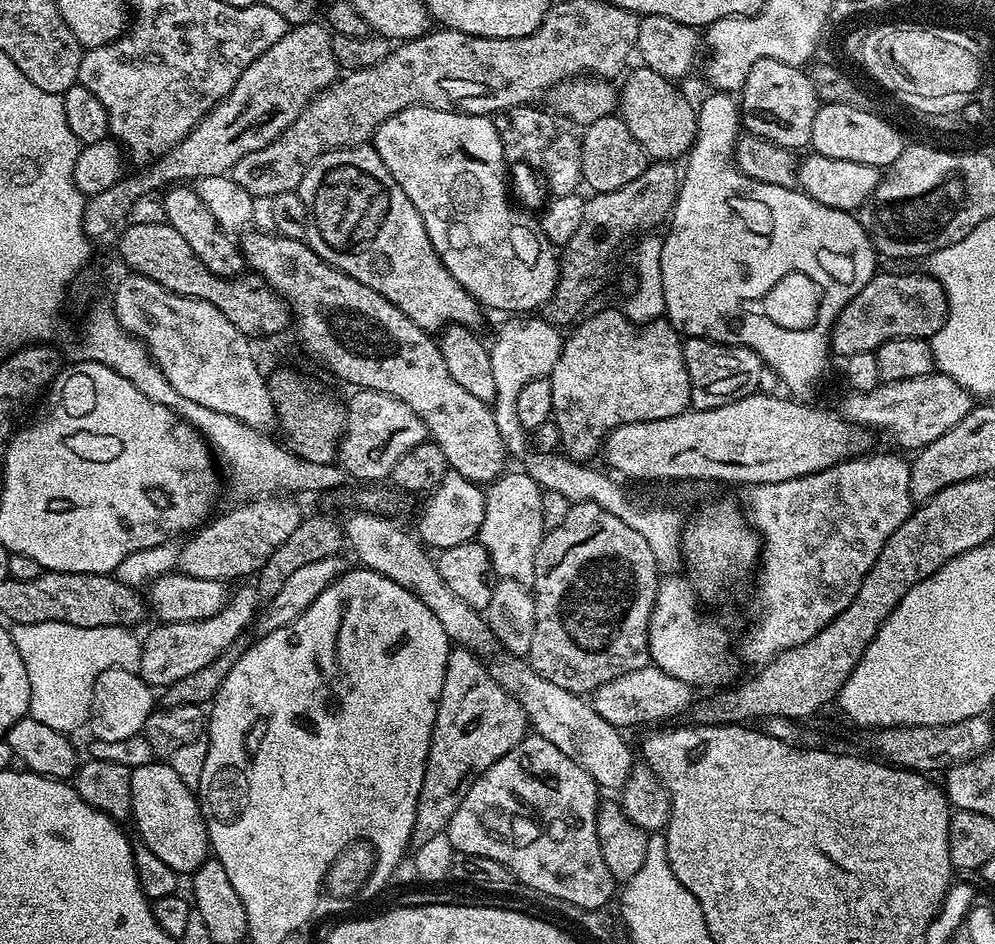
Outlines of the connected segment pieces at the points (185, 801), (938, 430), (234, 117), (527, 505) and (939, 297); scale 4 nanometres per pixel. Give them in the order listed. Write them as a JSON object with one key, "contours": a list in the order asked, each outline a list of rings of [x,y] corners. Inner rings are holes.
{"contours":[[[[153,762],[132,769],[132,815],[140,831],[143,847],[154,850],[170,870],[178,874],[191,874],[209,859],[210,845],[204,815],[200,813],[197,793],[188,788],[172,769],[171,763]]],[[[939,370],[909,380],[882,382],[869,392],[849,391],[847,395],[842,409],[845,420],[860,430],[881,428],[889,432],[902,447],[911,450],[925,448],[934,442],[934,438],[942,438],[946,430],[958,426],[958,422],[962,422],[962,418],[966,418],[966,414],[974,407],[974,398],[963,386]]],[[[309,22],[289,27],[288,33],[266,54],[246,66],[242,78],[238,78],[225,100],[205,114],[175,148],[136,170],[133,176],[128,174],[114,182],[110,190],[102,190],[102,194],[87,197],[84,206],[86,235],[97,238],[107,232],[115,233],[127,221],[130,206],[134,206],[142,194],[160,192],[177,182],[188,182],[202,176],[231,173],[233,166],[246,158],[246,154],[262,150],[262,146],[281,136],[292,125],[294,118],[298,118],[300,111],[338,79],[333,33],[321,24]]],[[[520,470],[520,472],[505,471],[500,479],[487,489],[484,497],[484,517],[482,518],[482,526],[478,530],[478,543],[488,552],[493,573],[499,579],[522,582],[529,586],[535,585],[534,558],[538,554],[538,546],[546,531],[542,522],[543,505],[544,492],[540,484],[534,482],[534,478],[530,478],[527,471],[524,470]]],[[[923,275],[876,276],[865,284],[863,281],[832,325],[831,351],[837,357],[849,356],[855,352],[875,352],[899,336],[909,336],[915,340],[931,338],[948,317],[948,299],[944,287],[932,275]]]]}

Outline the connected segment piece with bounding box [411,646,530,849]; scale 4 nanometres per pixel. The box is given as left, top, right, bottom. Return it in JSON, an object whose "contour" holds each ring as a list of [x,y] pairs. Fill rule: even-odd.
{"contour":[[[453,647],[448,654],[446,678],[434,722],[434,734],[428,751],[428,765],[422,778],[422,790],[420,797],[416,799],[411,847],[415,849],[430,838],[445,835],[450,818],[454,818],[454,810],[458,810],[458,806],[462,806],[462,798],[466,798],[466,790],[470,790],[473,782],[490,766],[494,766],[498,758],[514,750],[514,746],[518,746],[518,742],[522,742],[529,732],[530,725],[524,707],[491,676],[488,665],[469,648]]]}

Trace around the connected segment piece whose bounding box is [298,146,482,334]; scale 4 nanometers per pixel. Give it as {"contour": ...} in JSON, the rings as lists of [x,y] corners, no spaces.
{"contour":[[[375,147],[338,148],[319,156],[308,167],[298,191],[308,207],[306,243],[326,263],[385,296],[391,304],[398,306],[398,310],[402,310],[402,314],[406,314],[406,318],[410,318],[410,322],[429,334],[439,333],[449,324],[476,326],[479,322],[482,313],[480,301],[456,281],[450,270],[446,270],[430,242],[430,234],[426,234],[422,214],[418,214],[414,202],[406,198],[402,186],[394,182],[394,174],[386,170],[386,162],[382,162]]]}

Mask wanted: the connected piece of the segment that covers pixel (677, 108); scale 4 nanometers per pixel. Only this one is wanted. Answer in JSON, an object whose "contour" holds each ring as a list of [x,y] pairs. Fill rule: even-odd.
{"contour":[[[640,66],[628,80],[628,98],[622,106],[622,118],[630,126],[634,138],[656,162],[676,162],[693,151],[696,131],[702,124],[698,119],[698,108],[691,104],[667,76],[658,74],[654,69]]]}

